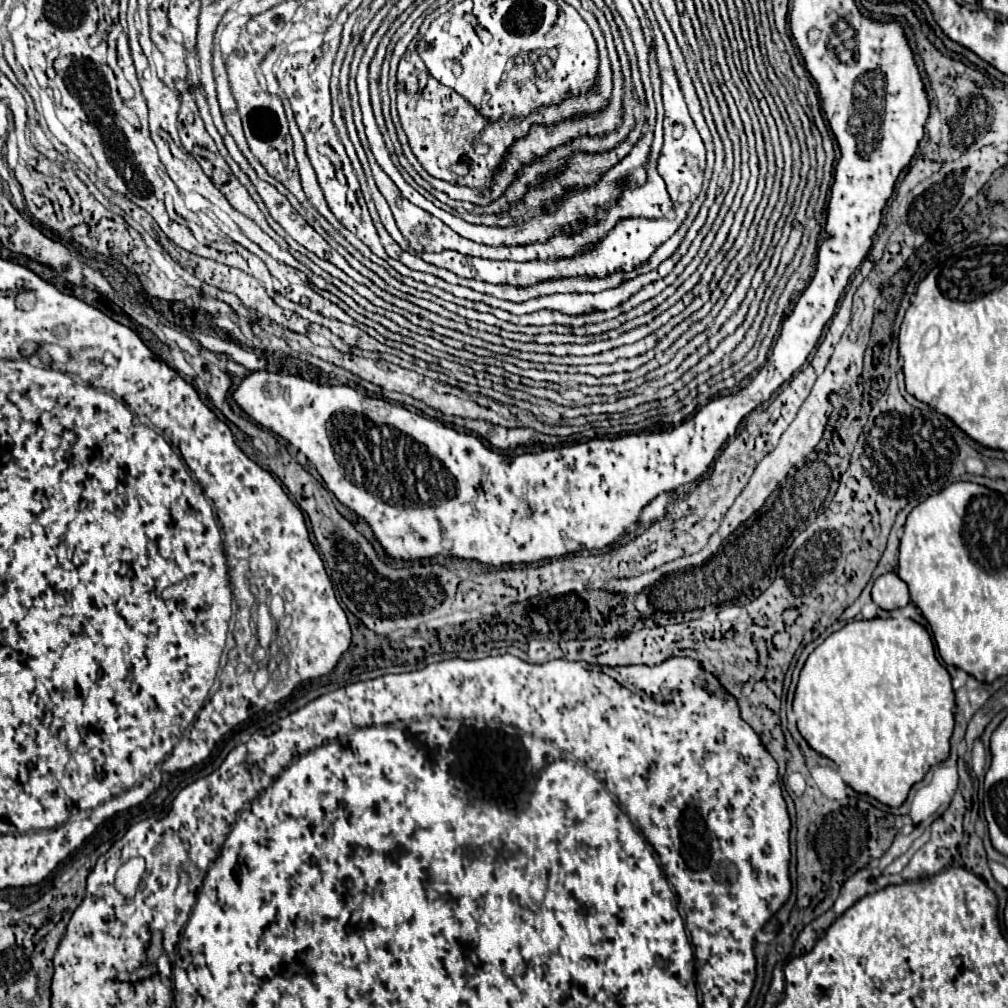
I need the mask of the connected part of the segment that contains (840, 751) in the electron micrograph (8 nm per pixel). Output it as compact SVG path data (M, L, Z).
M898 616L898 618L874 618L874 620L854 620L850 624L846 624L844 628L840 628L838 632L830 634L806 660L802 672L800 672L800 680L798 680L798 688L796 688L796 696L794 696L794 714L798 718L798 730L802 734L802 738L810 744L812 750L816 750L820 756L830 758L836 766L840 776L844 778L844 782L866 796L876 798L878 802L886 804L886 806L900 806L910 788L920 782L924 778L924 774L944 762L948 758L950 752L950 736L952 736L952 728L954 728L954 690L950 684L950 674L948 670L936 660L936 652L934 652L934 644L930 634L926 632L924 626L920 626L918 622Z

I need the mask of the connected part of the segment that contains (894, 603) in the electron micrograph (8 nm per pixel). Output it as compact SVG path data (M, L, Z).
M888 572L880 576L872 586L872 600L882 610L898 610L910 602L908 586L898 578L898 574Z

